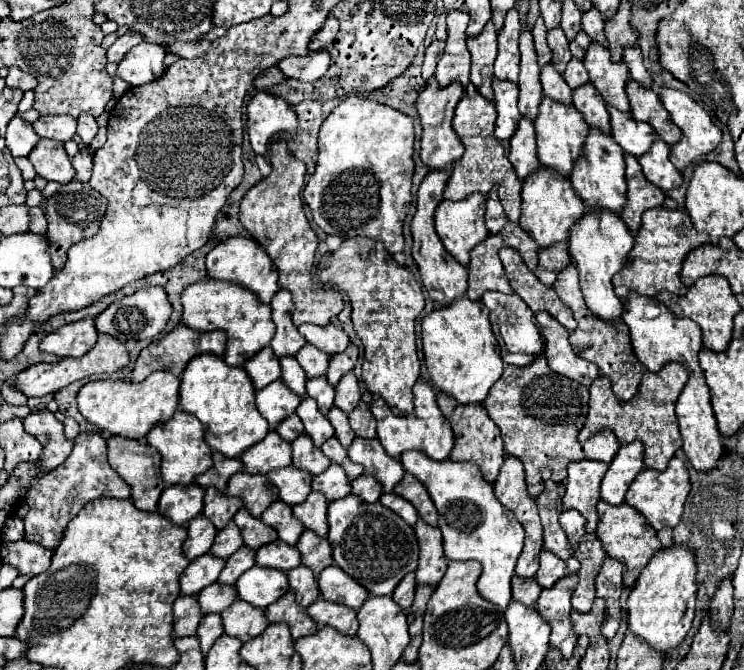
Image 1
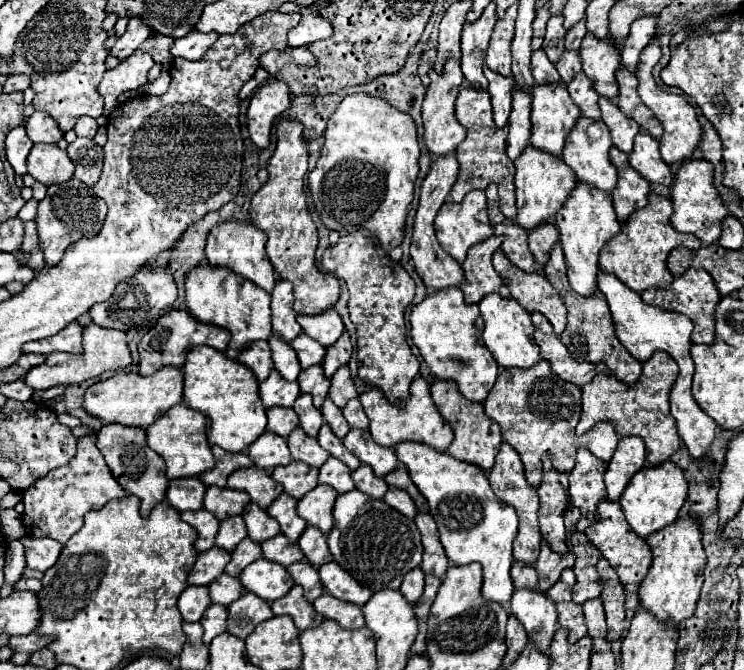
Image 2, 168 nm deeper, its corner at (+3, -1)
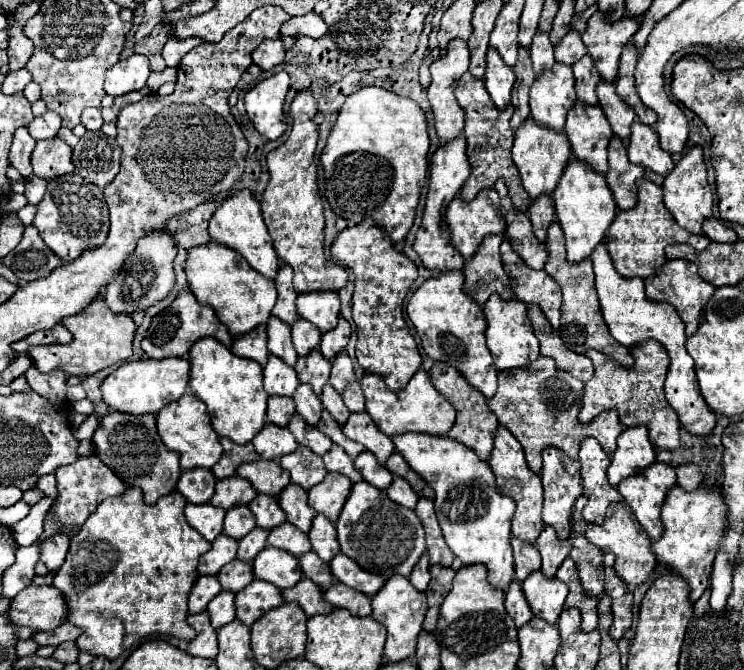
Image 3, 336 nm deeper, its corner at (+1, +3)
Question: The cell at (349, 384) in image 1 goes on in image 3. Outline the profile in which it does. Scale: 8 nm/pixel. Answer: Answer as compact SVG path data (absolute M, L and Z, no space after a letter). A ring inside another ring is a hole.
M341 352L341 354L333 360L329 384L331 384L339 394L343 394L343 390L345 390L347 386L351 386L353 382L355 382L355 374L353 374L351 358L349 358L345 352Z

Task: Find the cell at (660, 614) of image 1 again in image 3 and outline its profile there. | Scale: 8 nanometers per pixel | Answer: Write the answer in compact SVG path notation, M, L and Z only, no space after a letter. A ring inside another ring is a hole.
M675 486L667 494L661 520L665 526L663 536L651 544L651 550L667 572L683 576L691 588L689 598L695 602L709 588L713 558L717 554L717 538L721 538L721 526L725 526L725 506L721 506L721 492L705 486L685 492L681 486Z

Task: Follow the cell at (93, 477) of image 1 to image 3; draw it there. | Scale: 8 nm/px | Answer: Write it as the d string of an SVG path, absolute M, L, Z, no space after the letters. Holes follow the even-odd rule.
M97 454L83 456L77 462L67 464L67 466L59 466L55 470L55 478L57 478L59 496L55 498L55 502L51 506L51 514L55 516L57 522L61 522L63 534L73 534L75 528L81 528L83 522L87 520L87 516L93 514L103 500L125 492L125 484L101 462L101 458Z

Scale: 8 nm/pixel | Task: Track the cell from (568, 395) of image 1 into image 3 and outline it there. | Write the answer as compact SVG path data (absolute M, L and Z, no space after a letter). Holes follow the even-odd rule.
M539 356L535 362L523 368L509 368L499 372L499 388L489 400L489 410L497 416L499 424L505 426L523 446L529 468L535 472L535 460L541 460L541 452L547 446L561 448L569 458L577 458L579 446L585 438L595 436L603 450L611 454L615 442L623 432L623 426L617 418L617 410L605 410L593 422L581 424L577 414L583 406L583 386L571 374L559 370L553 358Z

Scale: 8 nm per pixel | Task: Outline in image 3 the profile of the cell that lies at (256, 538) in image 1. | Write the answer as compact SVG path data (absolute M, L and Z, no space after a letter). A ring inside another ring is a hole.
M257 494L249 502L249 508L255 516L257 526L263 528L263 530L273 530L273 528L277 528L279 524L283 524L287 520L285 512L279 508L279 502L275 498L265 496L265 494Z

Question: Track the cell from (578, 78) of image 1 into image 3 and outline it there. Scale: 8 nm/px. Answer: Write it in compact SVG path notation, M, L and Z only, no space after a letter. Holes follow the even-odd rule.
M569 32L557 46L555 46L555 60L563 62L567 66L573 66L577 60L581 60L587 54L583 42L581 42L581 34L577 32Z

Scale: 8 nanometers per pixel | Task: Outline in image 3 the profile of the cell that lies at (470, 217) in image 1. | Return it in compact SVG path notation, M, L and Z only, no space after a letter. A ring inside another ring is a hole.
M493 188L481 190L471 202L463 202L459 198L453 198L453 202L445 210L445 222L447 222L447 228L451 232L451 244L453 244L453 248L459 254L463 254L465 260L469 260L475 254L477 246L481 244L481 240L487 234L505 232L505 222L503 222L501 210L499 210L499 194Z

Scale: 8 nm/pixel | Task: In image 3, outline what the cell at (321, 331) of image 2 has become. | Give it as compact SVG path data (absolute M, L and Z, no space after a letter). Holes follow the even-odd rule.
M337 292L299 294L297 312L301 318L309 320L325 334L325 332L333 330L339 322L339 296L337 296Z

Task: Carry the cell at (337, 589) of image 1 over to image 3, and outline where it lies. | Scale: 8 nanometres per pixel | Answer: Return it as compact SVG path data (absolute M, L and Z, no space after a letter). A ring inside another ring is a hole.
M337 554L331 562L331 574L337 582L353 588L353 590L359 590L367 596L375 596L381 586L385 584L385 580L381 576L373 576L365 570L361 570L351 558L345 558L345 554Z

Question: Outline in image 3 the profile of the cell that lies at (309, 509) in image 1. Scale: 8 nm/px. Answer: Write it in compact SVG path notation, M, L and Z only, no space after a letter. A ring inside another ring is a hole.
M327 474L321 484L313 486L307 492L309 506L315 508L315 512L323 514L327 520L337 522L341 506L349 496L349 490L351 490L351 482L343 474Z

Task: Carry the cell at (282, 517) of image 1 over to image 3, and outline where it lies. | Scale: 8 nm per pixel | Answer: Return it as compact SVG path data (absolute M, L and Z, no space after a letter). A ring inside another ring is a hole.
M289 484L281 494L279 494L279 506L287 514L287 522L303 530L305 534L311 528L311 520L315 516L315 510L307 504L307 492L301 490L299 486Z

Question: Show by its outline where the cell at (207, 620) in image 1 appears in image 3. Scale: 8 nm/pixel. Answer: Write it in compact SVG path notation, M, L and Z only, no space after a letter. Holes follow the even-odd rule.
M219 592L207 606L207 614L211 620L211 626L215 630L223 628L231 620L235 620L235 606L233 606L235 594L233 592Z

